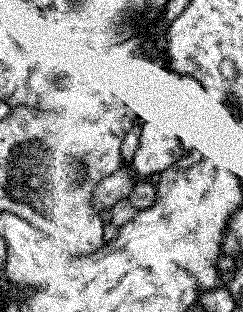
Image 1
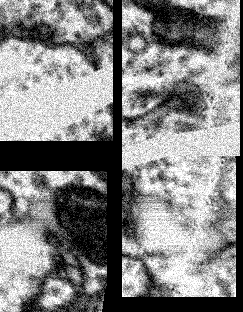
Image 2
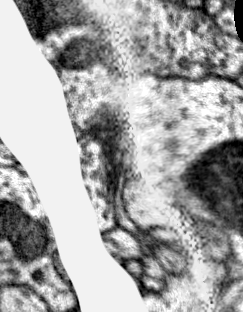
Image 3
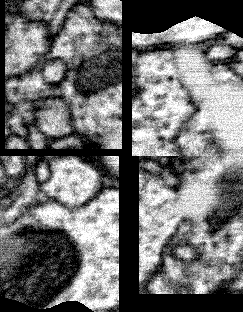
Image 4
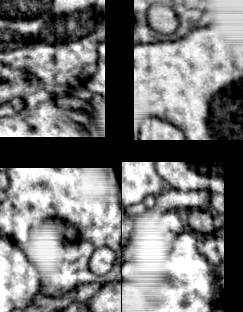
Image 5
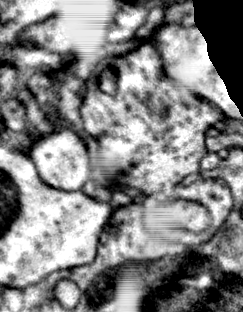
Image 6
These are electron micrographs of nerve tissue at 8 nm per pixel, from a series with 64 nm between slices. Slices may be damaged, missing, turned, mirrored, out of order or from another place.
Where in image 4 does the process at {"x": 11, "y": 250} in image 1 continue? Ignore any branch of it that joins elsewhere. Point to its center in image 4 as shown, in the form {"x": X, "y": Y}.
{"x": 23, "y": 44}

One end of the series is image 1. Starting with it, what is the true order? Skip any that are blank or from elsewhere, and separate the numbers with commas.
1, 2, 3, 4, 5, 6

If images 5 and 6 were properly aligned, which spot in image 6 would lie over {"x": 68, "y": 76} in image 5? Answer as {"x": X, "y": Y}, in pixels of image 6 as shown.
{"x": 124, "y": 223}

